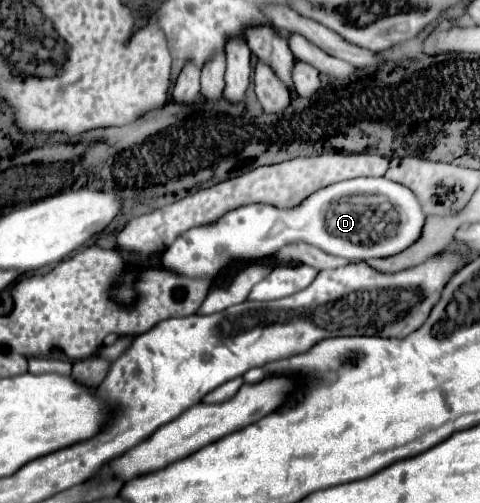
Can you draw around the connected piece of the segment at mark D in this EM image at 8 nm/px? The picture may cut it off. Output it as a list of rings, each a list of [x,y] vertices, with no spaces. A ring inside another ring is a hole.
[[[360,177],[360,179],[348,179],[334,185],[328,185],[316,193],[312,193],[306,201],[302,201],[294,209],[276,209],[272,205],[244,205],[240,209],[228,211],[220,221],[204,227],[194,227],[180,235],[172,247],[166,249],[162,255],[162,267],[164,269],[178,269],[178,273],[184,273],[184,277],[208,277],[214,281],[228,265],[240,263],[240,261],[260,261],[268,257],[270,253],[276,253],[280,247],[304,241],[328,255],[344,257],[350,261],[368,261],[376,257],[392,257],[412,241],[420,239],[422,227],[424,227],[426,215],[420,207],[420,201],[416,195],[394,181],[388,181],[386,177]]]

